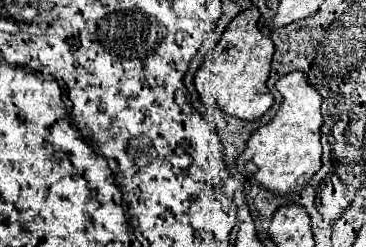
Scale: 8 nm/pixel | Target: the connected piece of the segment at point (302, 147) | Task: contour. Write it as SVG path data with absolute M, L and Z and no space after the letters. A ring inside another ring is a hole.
M289 72L275 82L275 88L283 96L281 108L275 118L263 128L255 130L245 144L245 150L235 158L239 172L249 172L249 162L255 166L253 178L277 196L287 196L291 192L301 192L313 174L321 168L321 142L319 128L323 124L321 116L321 94L309 86L305 74Z

